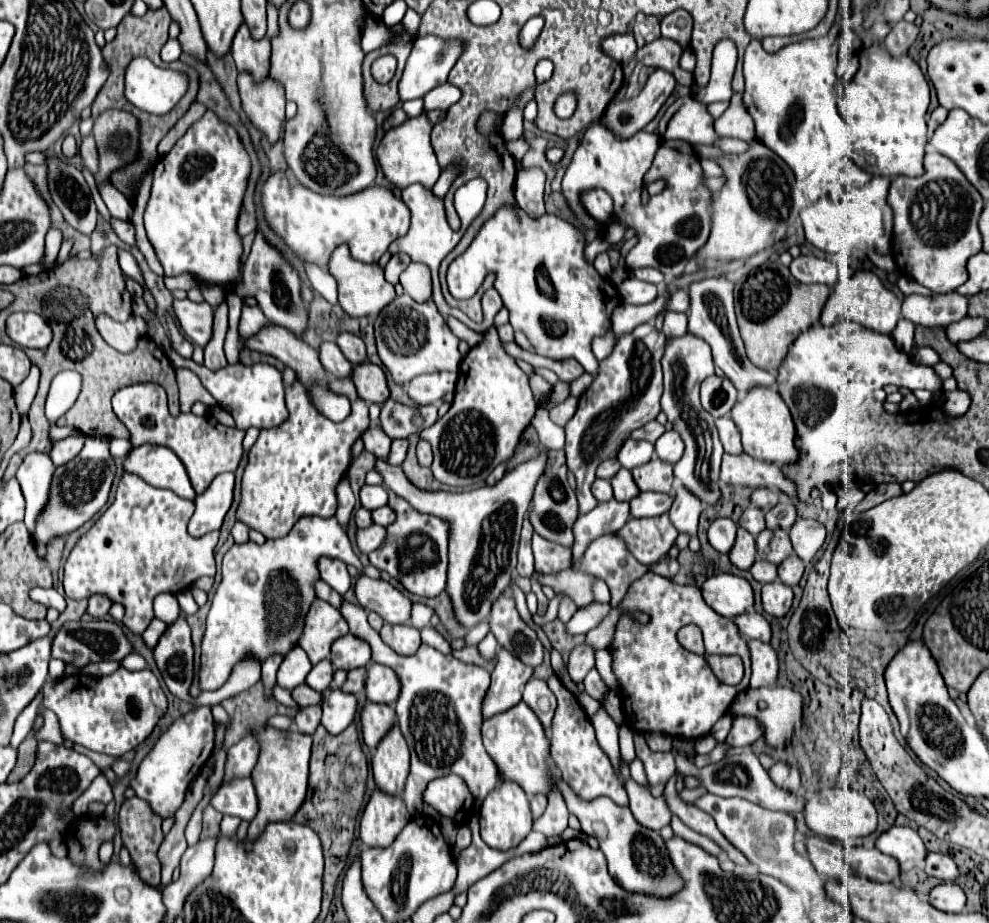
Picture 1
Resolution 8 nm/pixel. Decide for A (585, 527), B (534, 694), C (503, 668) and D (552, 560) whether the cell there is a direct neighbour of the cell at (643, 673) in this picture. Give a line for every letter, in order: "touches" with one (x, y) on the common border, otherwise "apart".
A: apart
B: apart
C: apart
D: apart

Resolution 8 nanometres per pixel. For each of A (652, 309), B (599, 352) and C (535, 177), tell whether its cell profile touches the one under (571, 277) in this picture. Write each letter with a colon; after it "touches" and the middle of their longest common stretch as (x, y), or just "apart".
A: touches (611, 314)
B: touches (591, 343)
C: touches (528, 214)

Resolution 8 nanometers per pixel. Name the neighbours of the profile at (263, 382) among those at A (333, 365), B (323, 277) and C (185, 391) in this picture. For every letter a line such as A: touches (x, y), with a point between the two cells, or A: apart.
A: apart
B: apart
C: touches (200, 381)

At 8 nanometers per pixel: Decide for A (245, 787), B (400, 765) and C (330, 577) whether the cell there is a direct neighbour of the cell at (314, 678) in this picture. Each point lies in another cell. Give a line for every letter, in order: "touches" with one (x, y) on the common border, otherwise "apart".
A: apart
B: apart
C: apart

